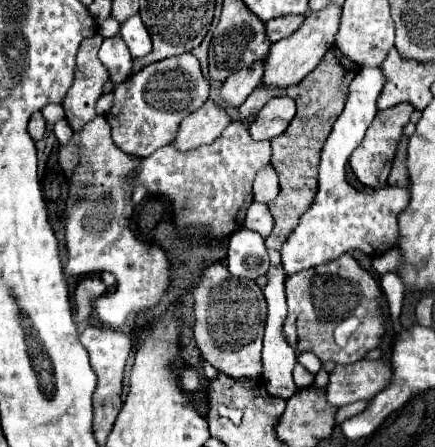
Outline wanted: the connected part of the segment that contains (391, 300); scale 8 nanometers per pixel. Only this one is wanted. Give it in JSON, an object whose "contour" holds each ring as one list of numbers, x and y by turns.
{"contour":[[385,273,381,277,381,287,385,291,391,320,399,321,405,297,405,285,403,285,401,277,397,273]]}

